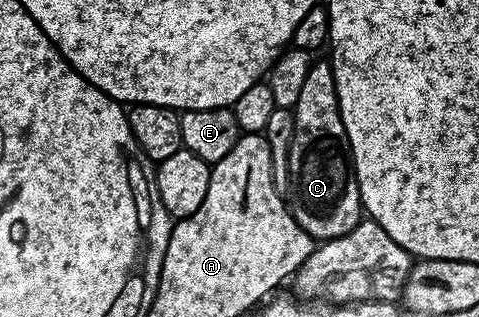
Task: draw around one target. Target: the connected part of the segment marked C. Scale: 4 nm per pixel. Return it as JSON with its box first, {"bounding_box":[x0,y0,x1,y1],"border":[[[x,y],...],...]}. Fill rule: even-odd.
{"bounding_box":[287,61,365,240],"border":[[[316,61],[311,67],[309,76],[305,76],[305,85],[301,88],[301,96],[297,96],[297,104],[293,107],[295,116],[295,135],[291,141],[289,148],[289,168],[287,169],[287,186],[291,190],[291,198],[289,194],[289,209],[293,217],[297,220],[297,224],[301,228],[305,228],[305,232],[309,232],[309,236],[316,240],[326,240],[329,238],[340,238],[345,236],[345,232],[349,232],[364,217],[365,211],[363,201],[359,195],[359,185],[355,179],[355,166],[351,162],[351,149],[349,148],[349,140],[345,132],[345,124],[341,120],[341,112],[339,111],[339,101],[337,100],[337,92],[335,91],[335,81],[333,80],[333,72],[331,71],[330,61]]]}

